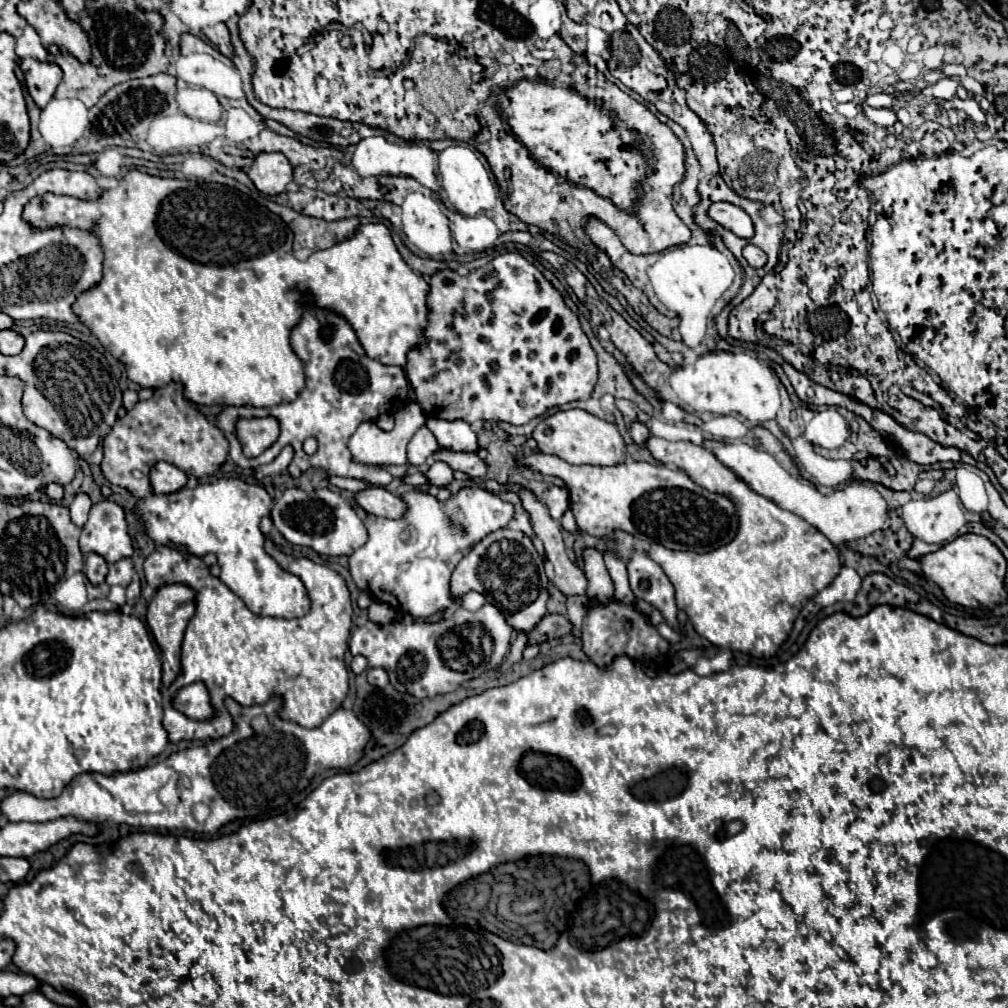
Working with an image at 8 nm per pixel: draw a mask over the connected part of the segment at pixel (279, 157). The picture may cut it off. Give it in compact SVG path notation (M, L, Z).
M259 153L247 175L261 193L281 195L293 181L293 167L283 153Z

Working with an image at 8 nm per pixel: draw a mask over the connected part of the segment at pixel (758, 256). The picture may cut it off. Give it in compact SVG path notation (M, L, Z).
M747 245L743 249L743 257L749 261L751 267L755 269L761 269L765 263L767 263L767 257L765 257L765 251L763 249L757 249L755 245Z

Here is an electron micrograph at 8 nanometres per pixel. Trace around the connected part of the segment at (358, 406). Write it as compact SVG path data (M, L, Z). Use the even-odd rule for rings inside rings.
M307 305L301 323L291 331L291 345L297 357L303 361L305 375L307 375L307 387L301 391L301 395L283 405L275 407L225 407L223 413L215 419L215 425L227 435L229 439L229 457L239 467L259 467L265 463L271 463L279 451L285 445L291 445L295 449L295 457L289 465L289 473L297 477L305 469L317 467L337 477L353 477L363 479L371 485L385 487L394 479L386 469L379 466L357 465L351 459L351 453L347 449L349 437L355 433L355 429L365 419L377 419L381 413L393 413L407 397L407 377L401 367L389 367L375 359L361 357L357 349L351 345L351 341L357 341L351 325L339 317L333 311L319 309L315 305ZM249 417L275 417L279 421L281 433L279 439L265 449L259 457L247 459L241 451L241 445L236 438L235 423L237 419L249 419ZM307 437L315 437L319 443L319 449L313 457L303 453L303 441Z

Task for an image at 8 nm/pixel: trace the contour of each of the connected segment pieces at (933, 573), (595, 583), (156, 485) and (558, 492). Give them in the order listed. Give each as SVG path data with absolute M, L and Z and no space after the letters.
M973 533L961 535L955 541L943 545L939 551L921 557L919 563L923 567L923 573L943 589L949 601L957 605L993 609L993 605L1001 605L1007 599L1005 557L987 537Z
M587 547L583 551L583 571L589 581L587 597L597 599L597 601L607 601L613 597L615 587L611 581L611 575L603 563L603 555L597 549Z
M159 461L153 469L151 469L151 487L155 493L177 493L181 487L185 487L187 483L187 473L177 469L175 465L167 463L167 461Z
M563 487L549 489L549 493L545 497L545 505L547 505L547 509L549 509L553 519L561 519L561 515L569 507L569 493L567 493L567 489L563 489Z

